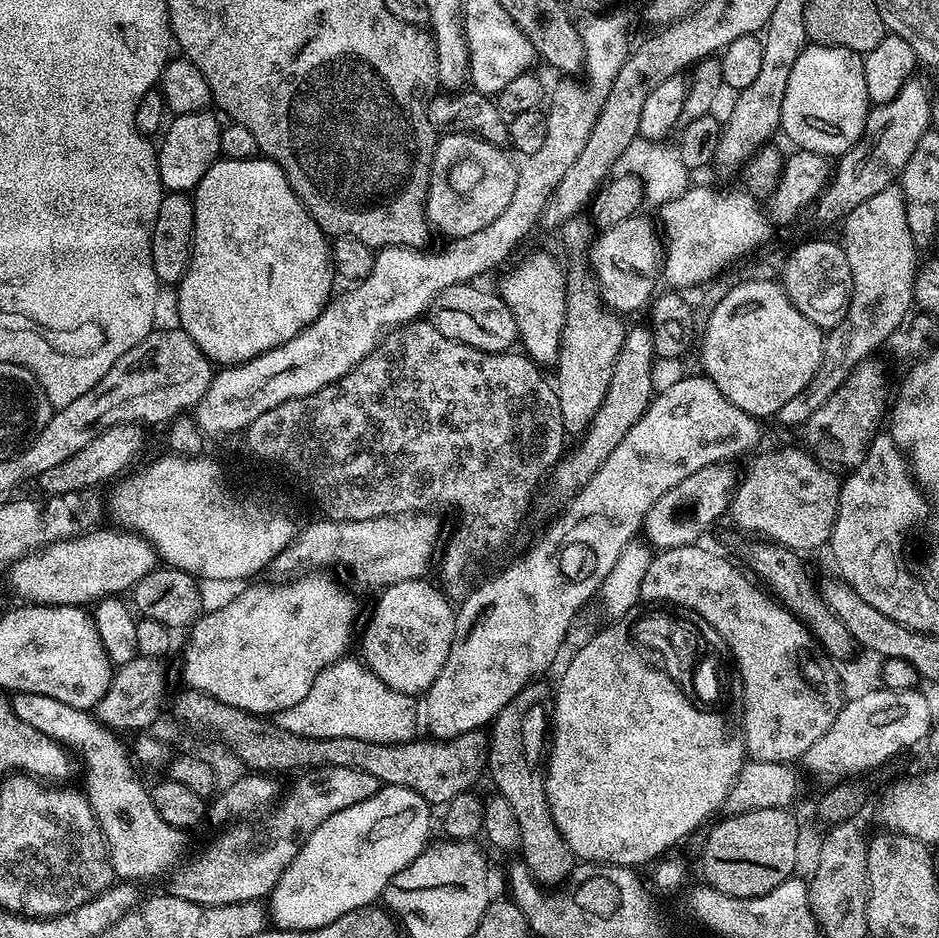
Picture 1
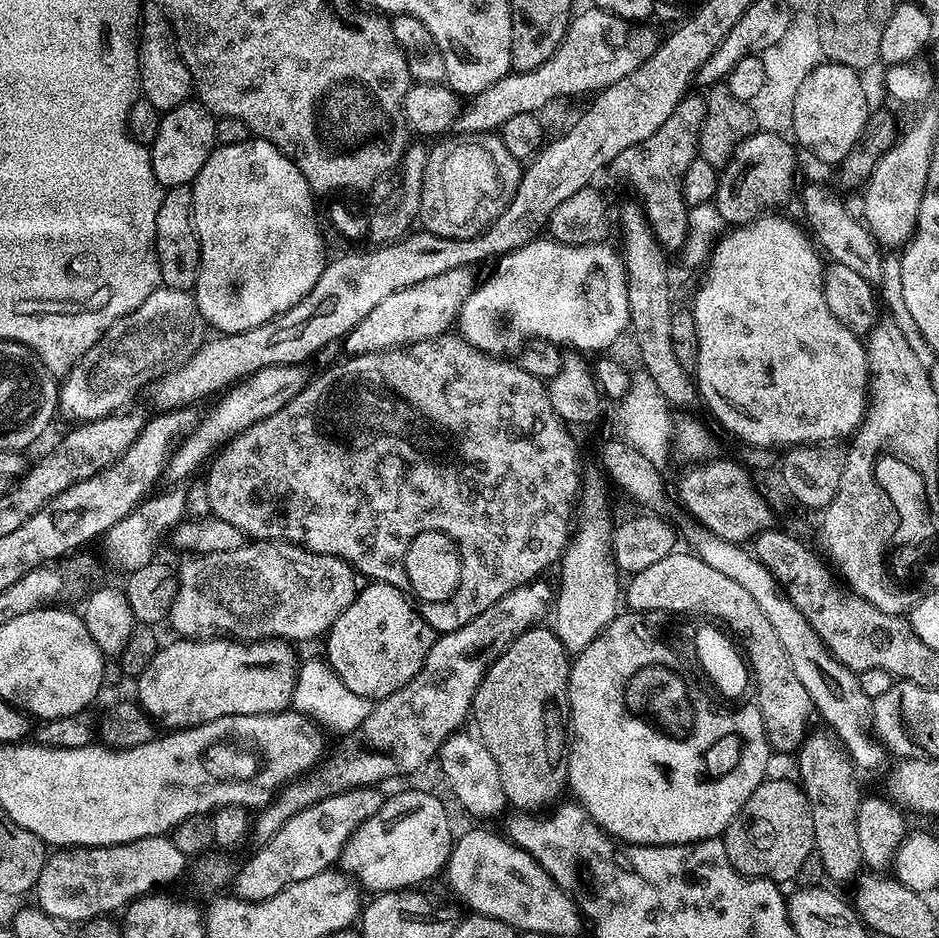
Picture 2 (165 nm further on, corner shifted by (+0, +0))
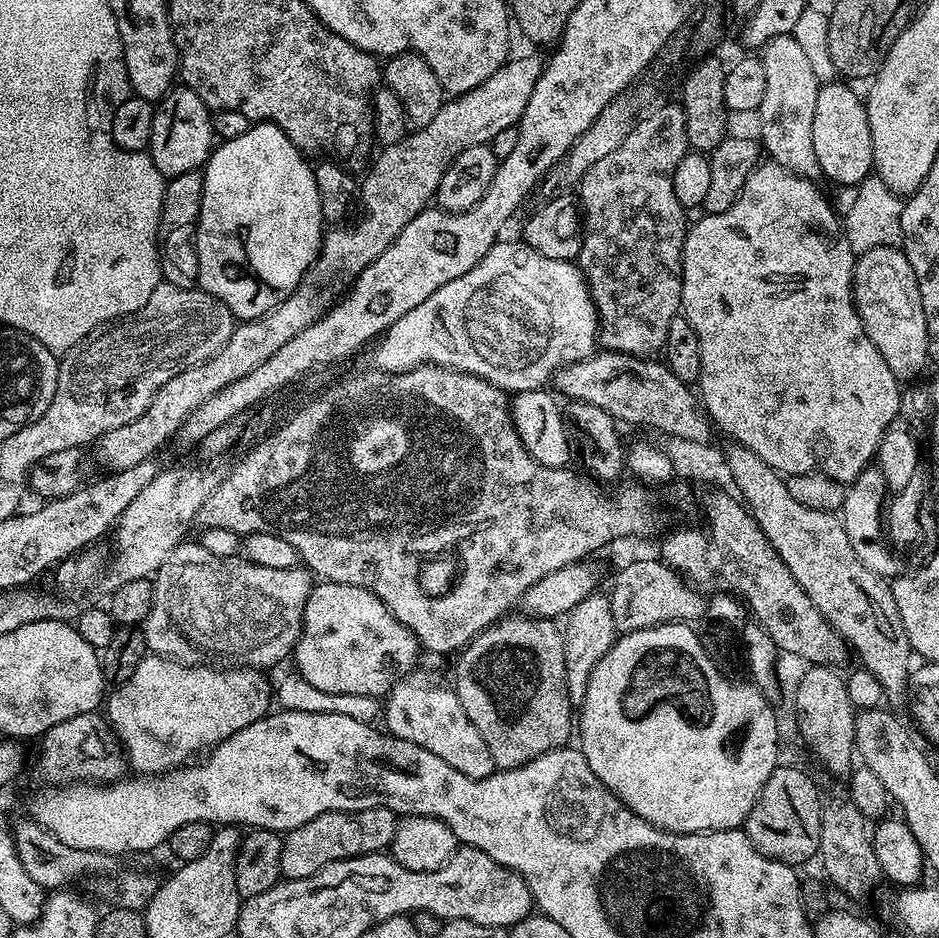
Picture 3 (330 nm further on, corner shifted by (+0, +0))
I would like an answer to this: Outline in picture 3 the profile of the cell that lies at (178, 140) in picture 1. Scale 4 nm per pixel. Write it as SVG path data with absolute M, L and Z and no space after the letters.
M176 86L155 105L155 109L154 126L147 147L154 166L158 166L166 178L201 171L214 147L212 112L202 98L187 86Z

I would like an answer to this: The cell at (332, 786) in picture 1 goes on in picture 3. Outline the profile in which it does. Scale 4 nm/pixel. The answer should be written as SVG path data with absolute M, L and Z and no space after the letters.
M385 808L318 814L318 818L298 826L283 837L280 875L286 880L310 878L327 864L355 856L368 856L372 852L383 853L391 845L397 823L397 813Z

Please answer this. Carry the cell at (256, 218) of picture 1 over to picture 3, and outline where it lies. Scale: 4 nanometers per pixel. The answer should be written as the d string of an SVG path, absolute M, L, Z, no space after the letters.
M256 122L253 123L250 130L246 130L246 134L217 143L213 147L212 155L208 157L207 164L202 169L204 189L202 190L200 220L196 223L196 249L198 250L198 274L200 275L198 284L203 291L221 300L232 311L233 317L237 321L243 322L258 318L262 314L274 310L286 298L290 298L290 294L295 292L296 287L299 286L301 278L308 273L308 267L320 255L326 225L322 218L322 206L318 202L316 173L313 165L311 163L308 165L304 160L307 160L305 153L296 148L294 142L290 142L290 138L286 138L286 134L282 134L282 130L278 130L278 126L267 122Z

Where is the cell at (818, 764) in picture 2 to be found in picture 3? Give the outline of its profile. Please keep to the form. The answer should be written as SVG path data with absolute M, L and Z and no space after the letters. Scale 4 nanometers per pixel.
M812 666L808 673L796 684L796 724L800 727L800 736L808 743L810 751L816 755L816 760L832 776L847 777L854 767L856 752L856 717L857 709L852 707L850 694L846 694L845 677L839 676L836 668Z

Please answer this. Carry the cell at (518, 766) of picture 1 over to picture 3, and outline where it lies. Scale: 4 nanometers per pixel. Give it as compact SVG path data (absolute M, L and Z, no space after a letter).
M516 615L485 628L466 645L458 656L460 661L456 664L454 683L456 697L462 702L462 710L466 710L466 718L470 718L478 734L486 738L486 746L490 746L490 754L500 770L520 768L542 754L565 747L569 743L568 735L574 732L574 705L566 690L563 631L551 620Z

